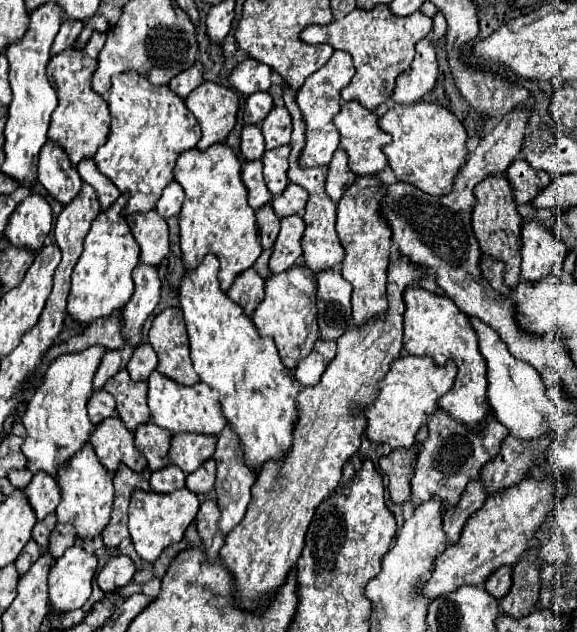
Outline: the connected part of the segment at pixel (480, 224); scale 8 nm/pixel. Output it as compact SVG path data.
M502 173L502 175L490 175L490 179L484 179L482 183L478 183L478 187L474 187L474 195L478 203L474 205L474 211L472 211L472 227L482 247L482 253L488 253L504 261L506 263L506 271L504 271L506 285L516 287L516 283L520 281L520 261L522 261L520 259L522 217L518 215L518 209L516 209L514 189L510 187L510 181Z

